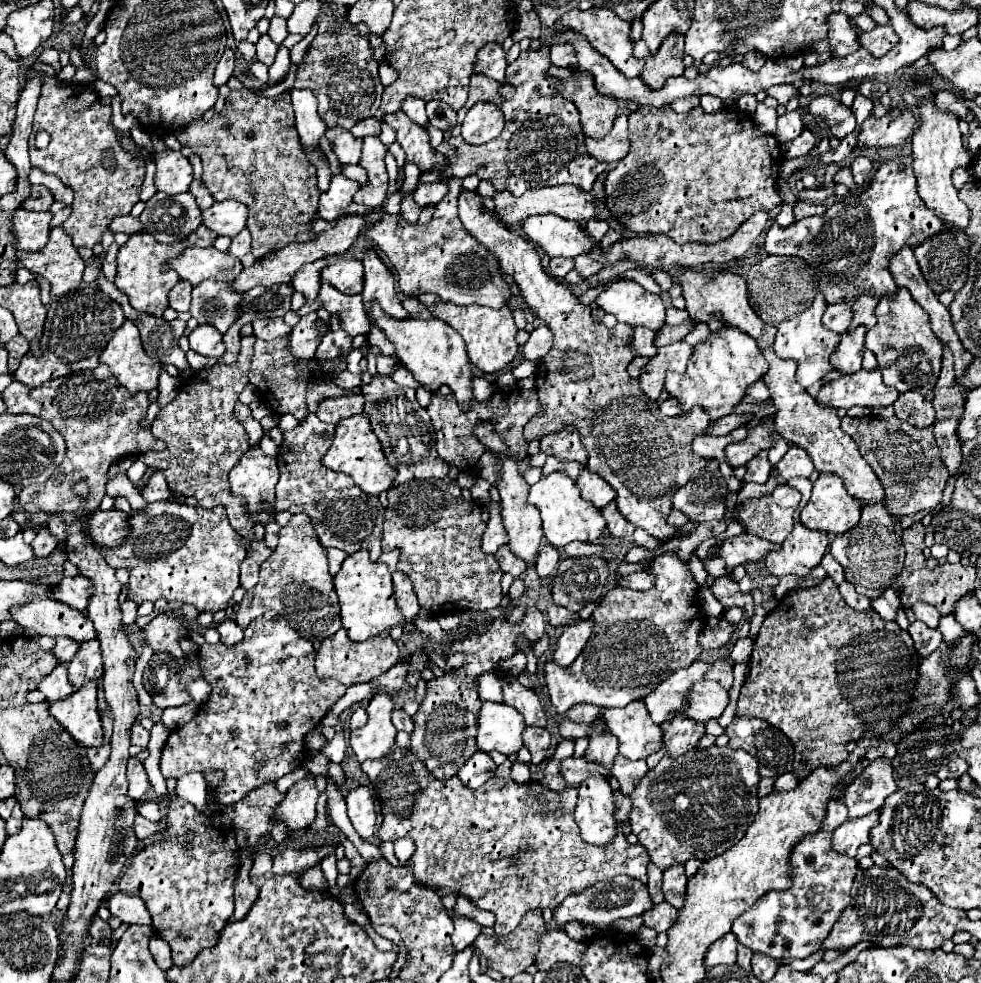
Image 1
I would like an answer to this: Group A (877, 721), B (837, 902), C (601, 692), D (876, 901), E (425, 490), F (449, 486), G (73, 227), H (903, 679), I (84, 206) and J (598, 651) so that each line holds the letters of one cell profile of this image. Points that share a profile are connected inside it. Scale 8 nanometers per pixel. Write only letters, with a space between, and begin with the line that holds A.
A H
B
C J
D
E F
G I

